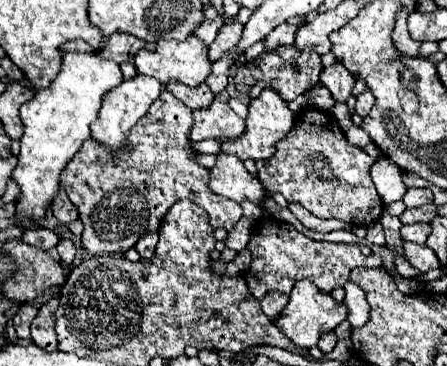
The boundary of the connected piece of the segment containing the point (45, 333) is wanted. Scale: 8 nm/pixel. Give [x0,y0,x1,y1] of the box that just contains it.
[31,298,59,350]

